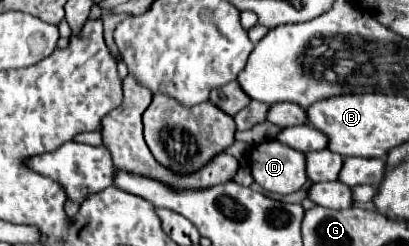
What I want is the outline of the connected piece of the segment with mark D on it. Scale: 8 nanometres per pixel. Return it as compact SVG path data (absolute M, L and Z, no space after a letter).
M279 140L257 144L251 152L251 176L267 192L293 194L307 182L305 154L299 152L299 150L293 150L289 146L283 146Z

